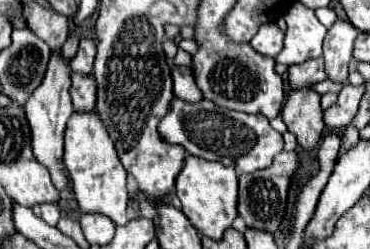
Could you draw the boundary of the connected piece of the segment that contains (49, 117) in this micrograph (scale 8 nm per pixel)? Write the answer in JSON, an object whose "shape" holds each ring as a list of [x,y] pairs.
{"shape":[[[53,51],[47,73],[43,83],[33,91],[33,95],[29,97],[29,101],[25,103],[25,113],[27,113],[27,121],[31,125],[31,147],[35,157],[51,171],[51,179],[55,183],[55,187],[61,191],[61,199],[59,199],[59,207],[61,211],[67,211],[67,207],[71,207],[73,197],[69,191],[69,181],[63,175],[63,131],[67,125],[67,119],[73,113],[73,105],[71,105],[71,97],[69,97],[69,77],[71,77],[71,69],[69,65],[59,57],[59,51]]]}

